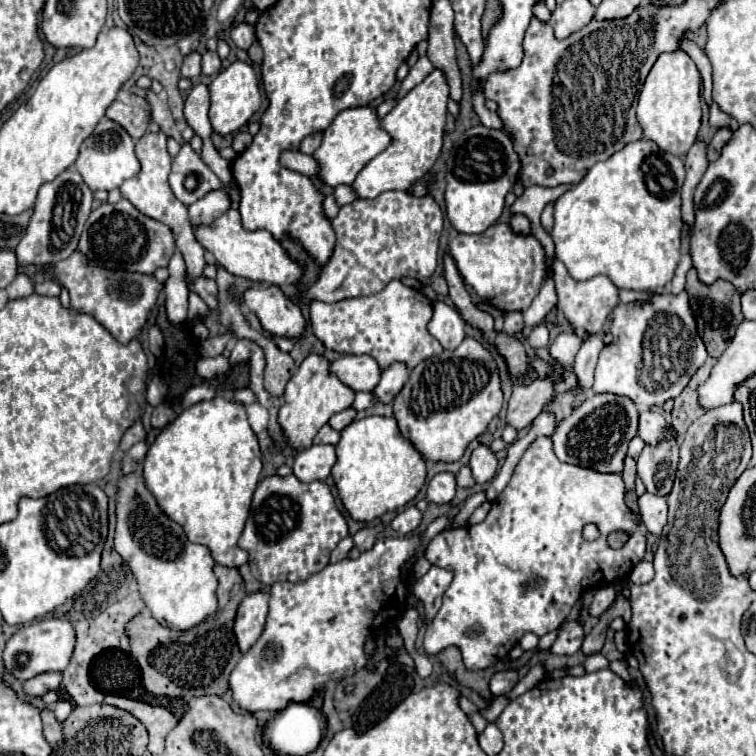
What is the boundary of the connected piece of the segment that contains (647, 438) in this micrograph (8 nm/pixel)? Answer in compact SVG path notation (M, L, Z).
M641 411L639 417L639 437L647 445L659 445L661 441L677 439L677 431L663 419L661 413L655 411Z

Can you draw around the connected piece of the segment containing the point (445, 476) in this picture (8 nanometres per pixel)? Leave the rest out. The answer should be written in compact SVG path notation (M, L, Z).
M439 473L427 485L427 501L431 503L449 503L455 497L455 475L453 473Z

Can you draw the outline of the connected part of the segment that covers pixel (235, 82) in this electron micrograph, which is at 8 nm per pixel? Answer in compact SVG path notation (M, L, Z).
M235 61L227 69L223 69L213 79L213 83L209 85L209 91L211 91L209 121L211 121L213 131L219 133L219 135L237 133L239 129L243 129L247 125L247 121L251 119L251 115L261 105L261 93L259 93L259 85L257 85L257 75L255 75L253 67L243 63L243 61Z

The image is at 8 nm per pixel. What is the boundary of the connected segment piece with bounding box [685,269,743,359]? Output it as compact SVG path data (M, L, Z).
M691 269L687 273L685 289L689 293L689 301L691 301L691 309L693 309L695 321L697 321L699 335L701 335L709 355L717 359L725 351L725 347L729 345L729 341L735 335L735 329L739 327L739 323L743 321L743 313L741 313L741 305L739 305L739 293L727 281L715 281L713 285L703 285L697 279L695 269Z

